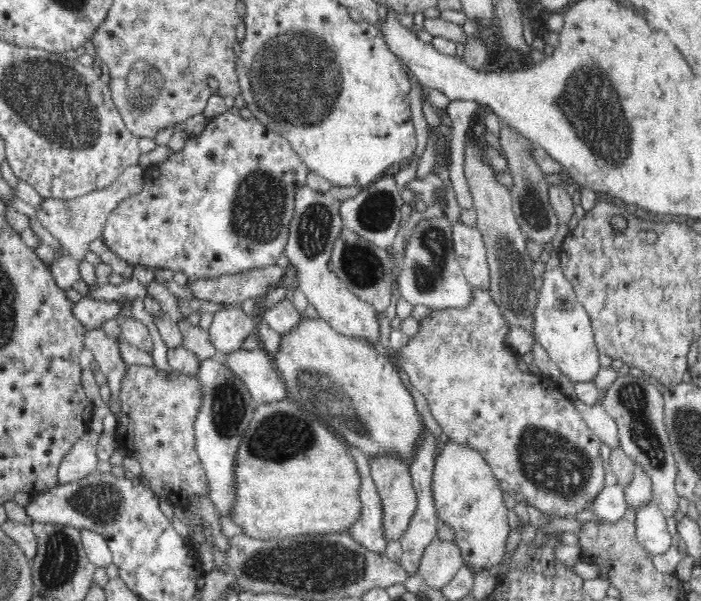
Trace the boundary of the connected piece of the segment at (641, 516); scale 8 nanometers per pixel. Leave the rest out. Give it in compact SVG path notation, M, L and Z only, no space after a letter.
M648 501L635 513L635 535L638 542L653 555L667 552L676 539L667 531L666 518L656 501Z

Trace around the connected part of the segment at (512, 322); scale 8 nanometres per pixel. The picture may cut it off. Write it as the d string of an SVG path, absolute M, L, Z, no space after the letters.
M466 143L464 172L476 211L476 229L481 233L487 250L490 266L489 293L495 306L498 307L499 314L503 316L506 326L522 328L532 336L532 344L534 344L536 341L534 308L538 308L539 296L538 284L534 284L534 275L531 274L534 261L530 260L530 255L526 251L526 237L513 213L511 191L496 179L498 172L482 161L482 152L484 152L484 146L478 147Z

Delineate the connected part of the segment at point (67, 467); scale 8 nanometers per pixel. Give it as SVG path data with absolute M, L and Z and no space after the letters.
M88 428L78 442L62 458L58 468L58 484L82 480L85 476L96 471L98 464L99 434Z

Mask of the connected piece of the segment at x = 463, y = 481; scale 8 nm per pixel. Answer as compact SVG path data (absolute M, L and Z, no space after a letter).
M449 439L435 458L432 492L440 523L453 528L454 543L458 545L464 565L476 573L498 566L505 553L506 538L510 532L502 494L505 487L492 474L484 457L470 445Z

